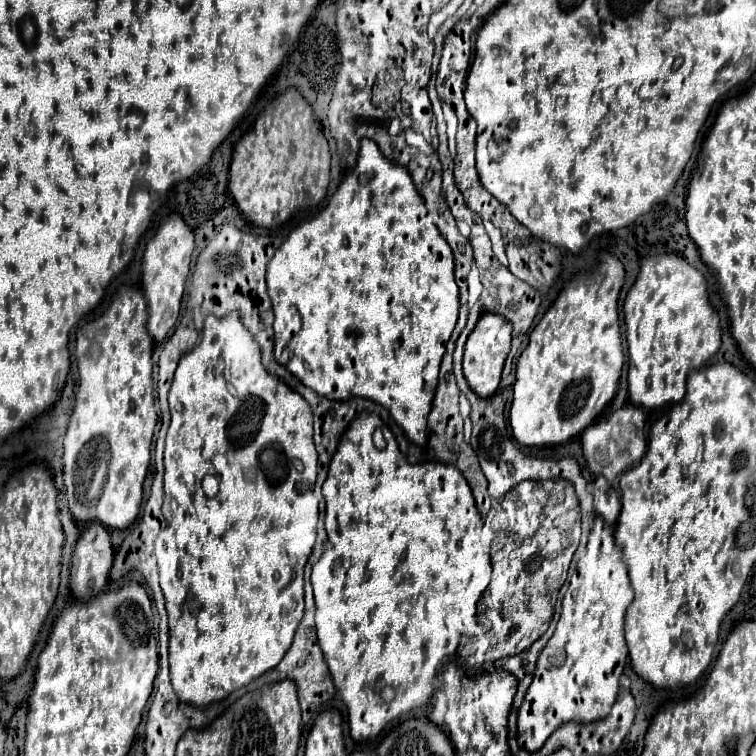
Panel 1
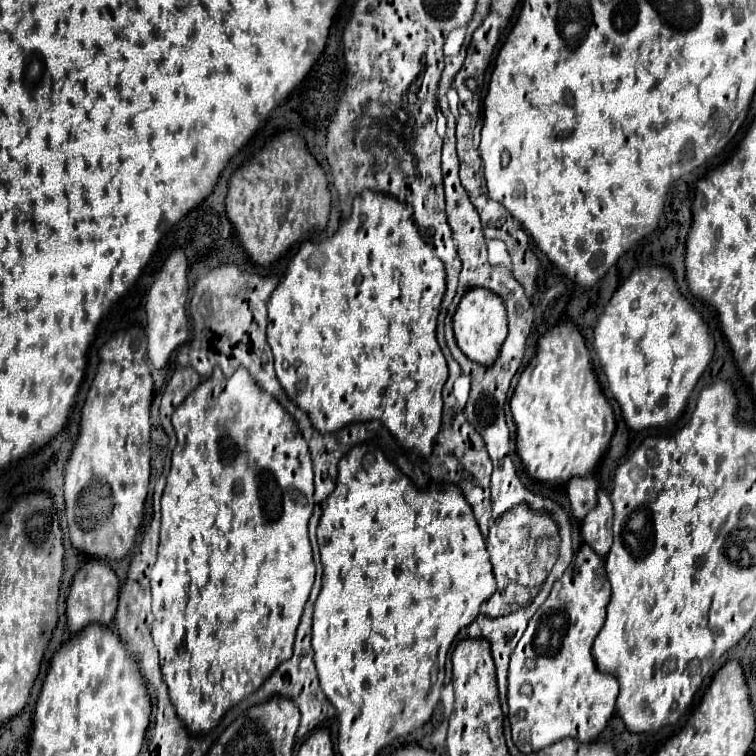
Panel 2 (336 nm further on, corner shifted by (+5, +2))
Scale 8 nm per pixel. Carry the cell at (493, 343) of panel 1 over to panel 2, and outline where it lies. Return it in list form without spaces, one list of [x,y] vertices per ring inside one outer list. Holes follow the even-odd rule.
[[[469,289],[453,315],[453,331],[461,351],[479,365],[491,365],[507,337],[507,311],[499,295],[489,289]]]

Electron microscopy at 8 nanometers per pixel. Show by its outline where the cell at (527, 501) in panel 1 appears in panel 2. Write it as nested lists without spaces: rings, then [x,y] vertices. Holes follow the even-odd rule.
[[[517,505],[491,523],[487,551],[493,565],[493,575],[497,579],[497,591],[489,601],[483,603],[481,613],[489,617],[509,615],[527,607],[541,591],[559,555],[559,529],[547,513],[535,513],[527,505]]]

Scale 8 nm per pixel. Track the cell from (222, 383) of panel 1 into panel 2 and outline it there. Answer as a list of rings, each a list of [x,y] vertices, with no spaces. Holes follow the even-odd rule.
[[[237,369],[229,379],[225,379],[225,387],[219,395],[215,395],[215,383],[201,383],[173,413],[173,427],[177,433],[177,447],[173,449],[171,471],[167,475],[167,485],[161,497],[161,543],[159,555],[151,571],[151,595],[153,595],[153,623],[151,633],[159,653],[159,667],[163,683],[167,685],[169,699],[181,717],[183,725],[189,733],[205,735],[219,725],[223,715],[235,707],[239,701],[249,697],[263,681],[287,661],[293,653],[295,631],[307,603],[313,579],[315,579],[315,563],[313,551],[307,535],[307,523],[313,511],[313,465],[307,449],[307,441],[299,433],[295,419],[265,391],[261,391],[251,375],[245,369]]]

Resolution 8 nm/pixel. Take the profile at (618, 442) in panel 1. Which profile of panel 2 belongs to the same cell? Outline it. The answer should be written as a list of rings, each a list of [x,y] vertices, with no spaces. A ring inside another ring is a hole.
[[[577,477],[567,483],[567,495],[575,519],[583,519],[597,505],[597,481],[595,477]]]

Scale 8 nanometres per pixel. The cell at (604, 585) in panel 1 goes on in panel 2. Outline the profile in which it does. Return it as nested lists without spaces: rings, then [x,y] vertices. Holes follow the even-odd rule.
[[[583,545],[565,569],[563,577],[553,583],[547,601],[531,617],[523,637],[519,639],[509,663],[509,721],[513,741],[523,753],[537,753],[543,747],[559,743],[563,739],[591,741],[595,739],[615,713],[615,699],[619,693],[619,681],[613,675],[599,673],[591,645],[605,623],[605,607],[609,601],[609,581],[605,575],[603,559]]]

